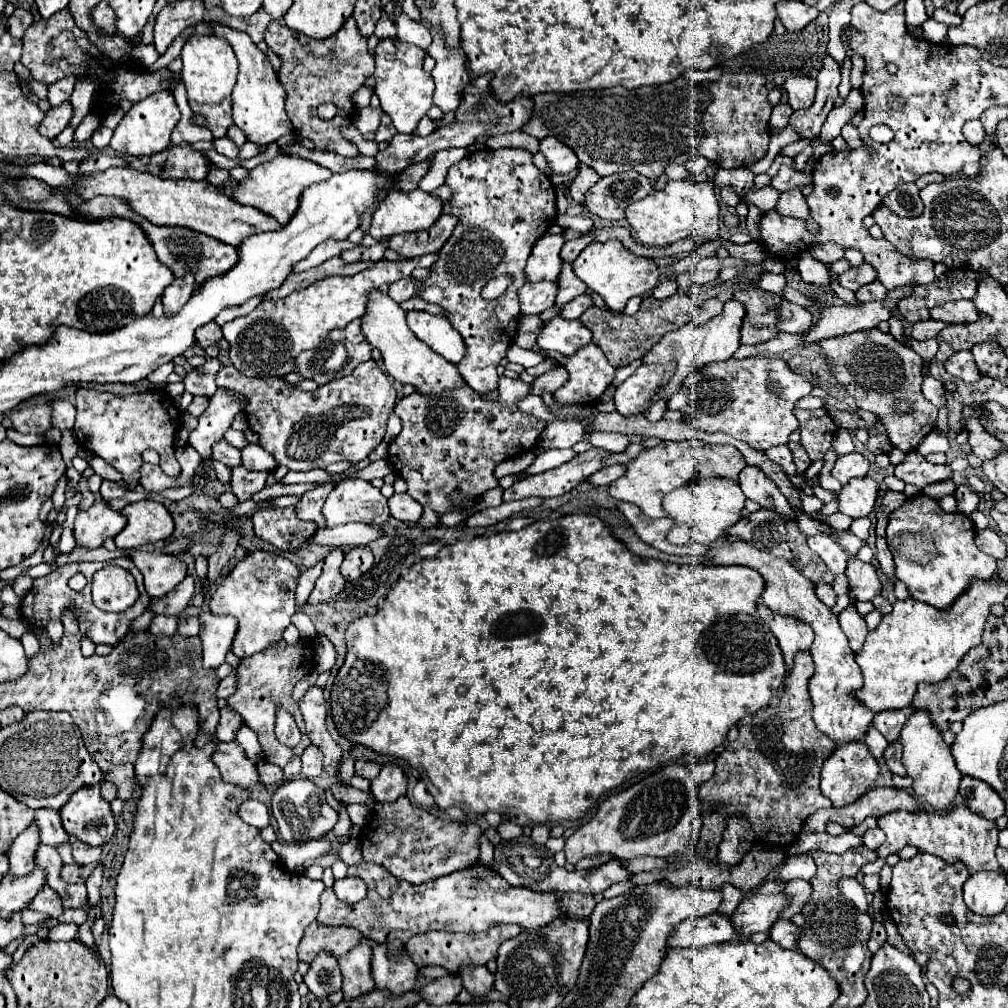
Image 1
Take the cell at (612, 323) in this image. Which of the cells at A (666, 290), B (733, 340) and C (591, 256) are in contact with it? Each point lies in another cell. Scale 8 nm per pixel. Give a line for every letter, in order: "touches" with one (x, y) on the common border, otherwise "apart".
A: touches (663, 298)
B: touches (664, 335)
C: touches (615, 311)

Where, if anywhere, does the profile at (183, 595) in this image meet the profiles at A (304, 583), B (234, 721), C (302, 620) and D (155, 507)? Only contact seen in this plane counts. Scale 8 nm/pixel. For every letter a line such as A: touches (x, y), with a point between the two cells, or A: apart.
A: apart
B: apart
C: apart
D: apart

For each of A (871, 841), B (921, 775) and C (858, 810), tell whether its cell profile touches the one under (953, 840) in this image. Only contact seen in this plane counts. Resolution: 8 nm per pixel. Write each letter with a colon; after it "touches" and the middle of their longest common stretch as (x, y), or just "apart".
A: touches (884, 834)
B: touches (939, 810)
C: touches (900, 810)

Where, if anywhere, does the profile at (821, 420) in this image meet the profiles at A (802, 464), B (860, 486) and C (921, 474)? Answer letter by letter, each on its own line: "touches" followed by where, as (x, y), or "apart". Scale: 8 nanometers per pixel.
A: touches (806, 452)
B: apart
C: apart

